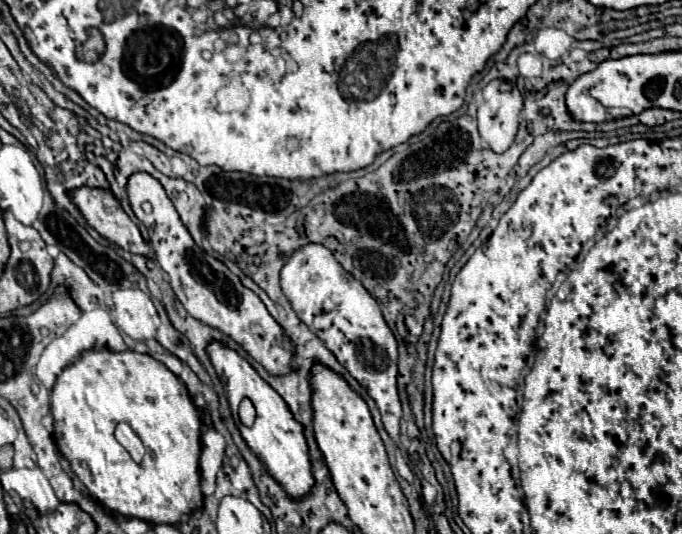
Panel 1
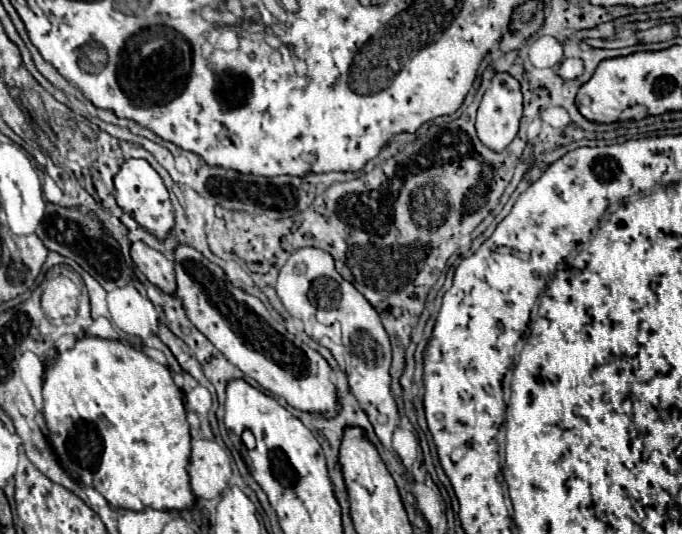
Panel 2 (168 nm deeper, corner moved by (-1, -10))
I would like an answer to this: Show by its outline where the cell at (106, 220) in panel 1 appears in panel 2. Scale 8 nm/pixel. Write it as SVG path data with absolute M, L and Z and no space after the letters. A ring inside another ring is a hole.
M135 242L131 246L131 258L135 266L147 276L149 282L153 282L157 288L161 288L165 294L175 294L175 270L173 264L157 250L149 248L143 242Z

